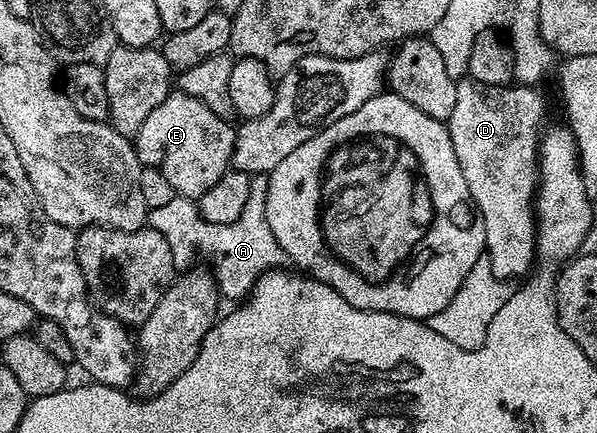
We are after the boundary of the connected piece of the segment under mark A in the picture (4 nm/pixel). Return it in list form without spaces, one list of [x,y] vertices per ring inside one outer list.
[[[253,175],[250,178],[248,200],[240,217],[227,225],[216,225],[201,216],[199,206],[191,199],[176,196],[165,205],[149,210],[151,230],[161,233],[170,247],[173,268],[189,270],[196,258],[210,259],[213,274],[221,296],[238,301],[245,298],[265,271],[281,268],[287,264],[285,251],[278,245],[265,217],[265,199],[268,192],[268,175]]]

